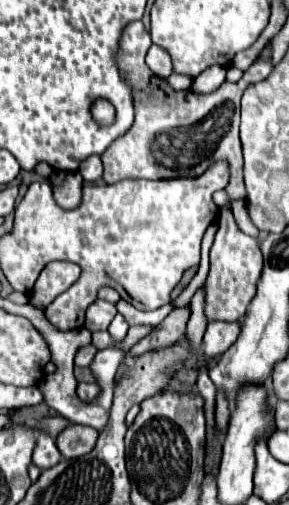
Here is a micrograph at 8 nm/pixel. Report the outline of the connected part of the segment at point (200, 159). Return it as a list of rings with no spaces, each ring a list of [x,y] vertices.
[[[140,20],[130,22],[124,28],[124,34],[120,36],[118,42],[118,54],[116,54],[116,66],[120,70],[120,74],[124,76],[126,84],[132,90],[132,100],[134,100],[134,122],[130,126],[130,130],[126,134],[122,134],[120,138],[116,138],[112,142],[112,146],[108,146],[108,150],[100,156],[102,158],[102,166],[104,166],[104,174],[102,180],[106,184],[114,184],[118,180],[124,178],[192,178],[192,176],[200,176],[204,174],[204,170],[216,162],[216,160],[228,160],[230,162],[230,186],[228,186],[228,194],[230,200],[244,200],[246,198],[246,188],[244,188],[244,178],[242,178],[242,146],[240,146],[240,138],[238,138],[238,126],[240,126],[240,98],[242,92],[256,82],[262,82],[270,72],[272,72],[272,64],[268,60],[270,50],[266,48],[262,54],[262,60],[258,60],[256,64],[252,64],[244,76],[238,82],[224,82],[220,88],[216,88],[210,94],[198,94],[192,88],[188,90],[172,90],[172,86],[168,84],[166,78],[156,76],[144,62],[144,56],[150,48],[152,40],[150,34],[146,32],[144,24]]]

